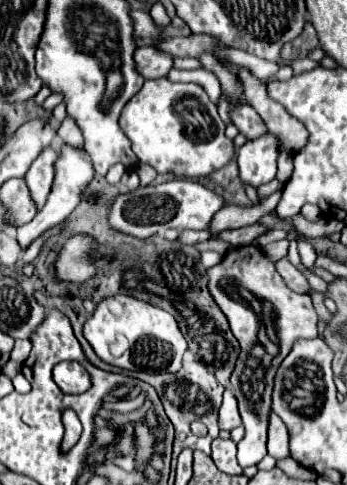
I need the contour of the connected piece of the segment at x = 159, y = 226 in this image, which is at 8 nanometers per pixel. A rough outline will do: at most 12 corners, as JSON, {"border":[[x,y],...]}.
{"border":[[195,181],[117,195],[113,229],[207,229],[225,201]]}

